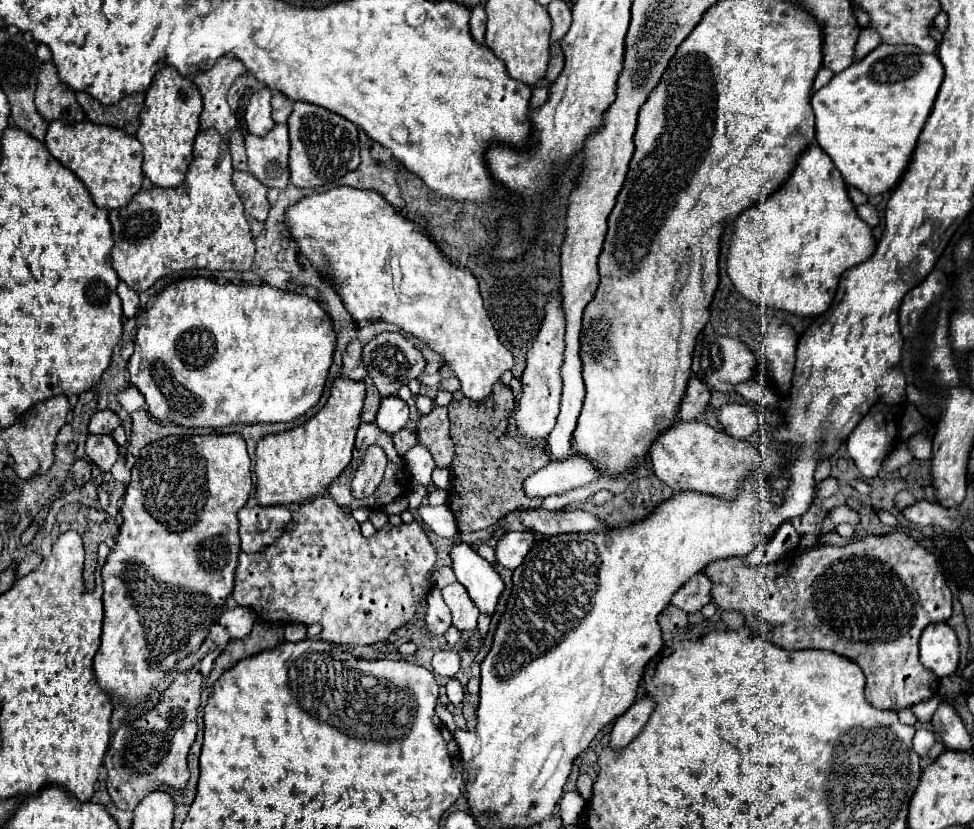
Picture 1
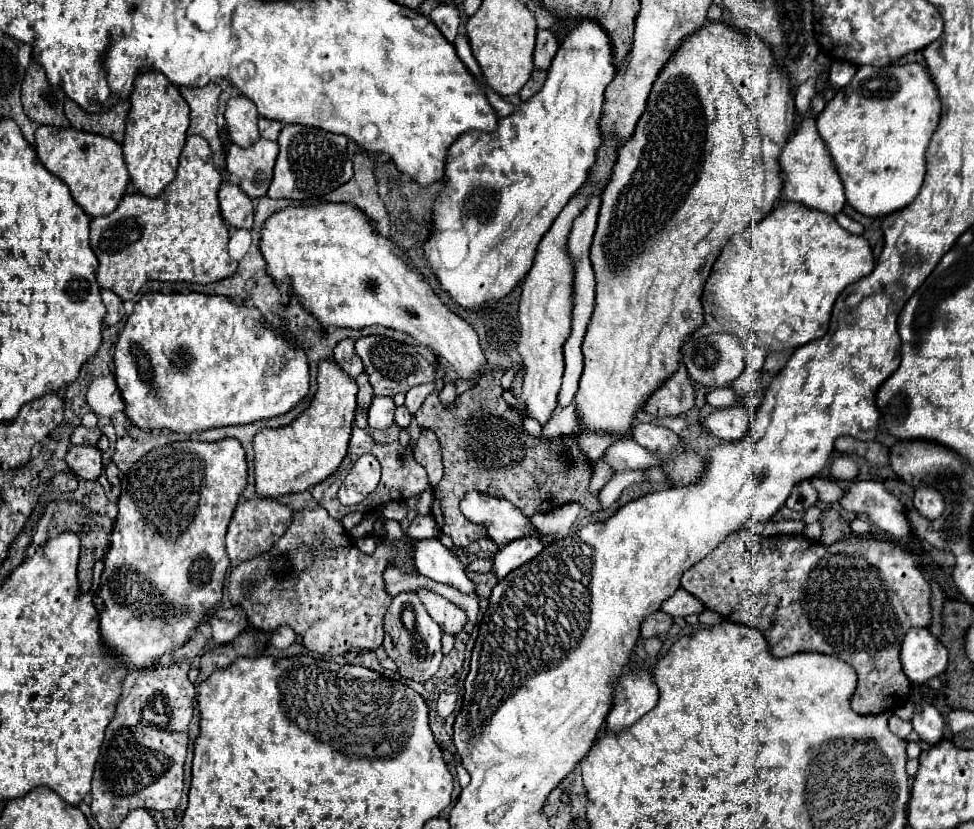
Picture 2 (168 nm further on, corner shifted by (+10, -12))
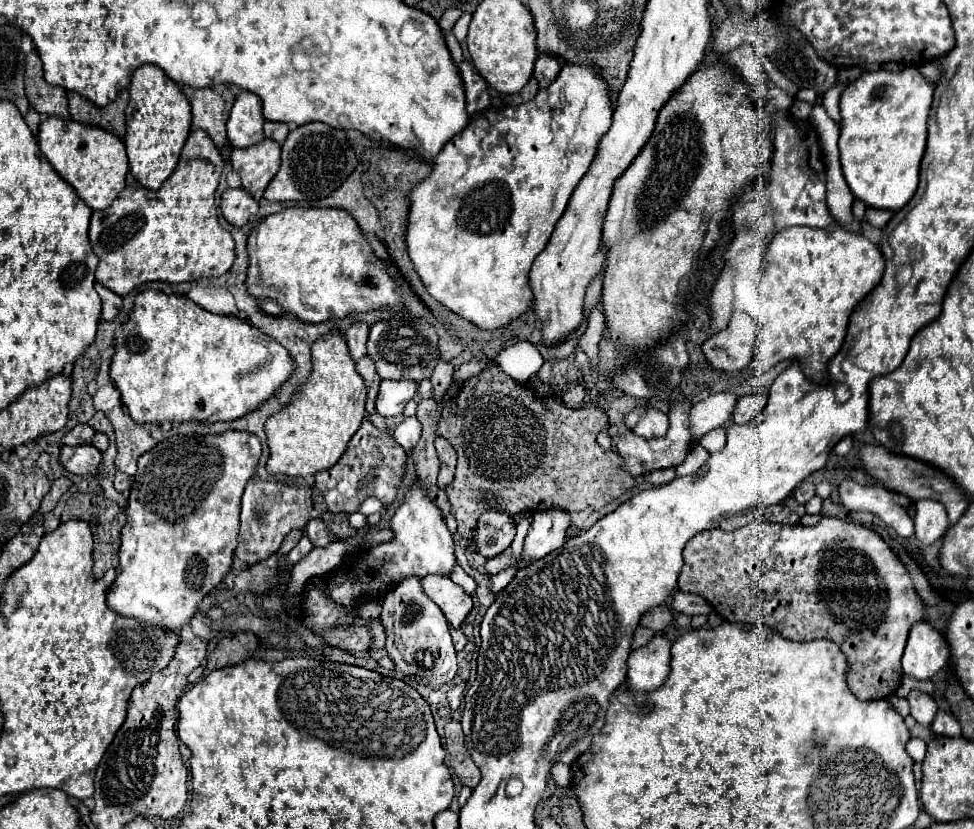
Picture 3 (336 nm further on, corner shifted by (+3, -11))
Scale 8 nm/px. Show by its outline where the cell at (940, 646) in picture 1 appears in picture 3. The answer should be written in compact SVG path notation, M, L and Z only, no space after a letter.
M926 621L912 625L908 643L902 655L904 675L914 679L930 679L948 663L948 643Z

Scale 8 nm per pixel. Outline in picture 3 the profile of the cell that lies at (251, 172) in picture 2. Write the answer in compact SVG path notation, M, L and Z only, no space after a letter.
M264 139L246 149L234 149L230 155L234 171L240 173L242 187L254 195L262 197L264 189L280 169L280 143Z

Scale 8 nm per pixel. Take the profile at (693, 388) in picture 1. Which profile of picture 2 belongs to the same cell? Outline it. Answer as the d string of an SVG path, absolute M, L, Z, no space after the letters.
M685 366L679 370L649 398L645 404L645 412L655 418L681 416L687 414L695 406L695 388L687 376Z

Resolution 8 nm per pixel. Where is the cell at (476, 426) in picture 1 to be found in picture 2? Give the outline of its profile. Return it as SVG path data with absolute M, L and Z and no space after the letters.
M501 370L483 374L475 388L469 388L449 406L443 406L437 392L433 392L415 414L417 424L433 430L441 442L445 474L433 488L435 500L431 516L457 548L467 548L471 542L487 536L483 526L469 522L459 510L461 498L473 490L509 500L525 516L551 512L567 502L581 502L591 512L599 510L597 496L589 492L591 468L587 456L577 448L575 438L559 436L555 440L531 440L523 430L523 418L501 398L501 376Z

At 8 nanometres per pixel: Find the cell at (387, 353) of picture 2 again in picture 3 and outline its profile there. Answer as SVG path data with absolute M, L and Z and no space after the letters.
M384 319L374 325L370 325L370 337L368 337L368 355L374 359L378 375L382 379L430 379L432 369L436 367L440 359L438 351L438 333L436 327L422 319Z

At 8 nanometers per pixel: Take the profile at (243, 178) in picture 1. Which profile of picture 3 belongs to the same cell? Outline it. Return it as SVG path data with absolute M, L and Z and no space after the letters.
M242 187L226 189L220 199L220 209L224 213L224 219L230 225L242 227L248 223L250 217L258 213L258 201L250 193L246 193Z

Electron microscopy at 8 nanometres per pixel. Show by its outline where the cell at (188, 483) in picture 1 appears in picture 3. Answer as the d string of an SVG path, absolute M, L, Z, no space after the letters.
M246 431L220 435L178 435L144 453L132 477L126 523L122 527L118 577L108 593L108 605L124 615L178 631L196 615L198 603L216 589L232 565L238 543L240 499L246 481L256 473L260 439Z

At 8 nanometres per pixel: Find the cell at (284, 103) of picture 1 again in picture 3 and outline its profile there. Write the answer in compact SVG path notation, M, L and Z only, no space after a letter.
M266 121L264 123L264 135L268 139L272 139L272 141L282 143L286 139L288 131L290 131L290 125L288 123L272 123L272 121Z

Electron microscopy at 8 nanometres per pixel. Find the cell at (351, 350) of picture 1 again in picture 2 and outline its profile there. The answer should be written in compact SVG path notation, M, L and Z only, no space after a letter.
M345 338L335 346L335 362L341 366L341 370L345 370L345 374L349 378L357 378L363 372L363 362L357 356L355 348L353 348L353 340Z

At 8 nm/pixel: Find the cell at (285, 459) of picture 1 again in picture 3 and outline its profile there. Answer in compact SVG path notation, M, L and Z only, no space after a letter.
M326 333L312 343L312 373L308 381L296 391L294 401L288 401L278 413L266 421L266 437L270 447L270 457L266 463L268 473L282 473L288 477L306 477L318 471L330 469L346 451L348 441L358 431L366 417L366 387L364 379L356 373L356 361L348 353L348 343L342 333Z

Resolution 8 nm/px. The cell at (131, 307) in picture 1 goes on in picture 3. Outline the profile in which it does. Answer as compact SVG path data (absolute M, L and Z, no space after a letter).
M96 283L96 293L98 293L100 299L102 299L102 317L104 317L106 321L112 321L112 319L118 315L118 311L122 309L122 297L116 295L114 291L106 289L106 287L100 285L100 283Z

